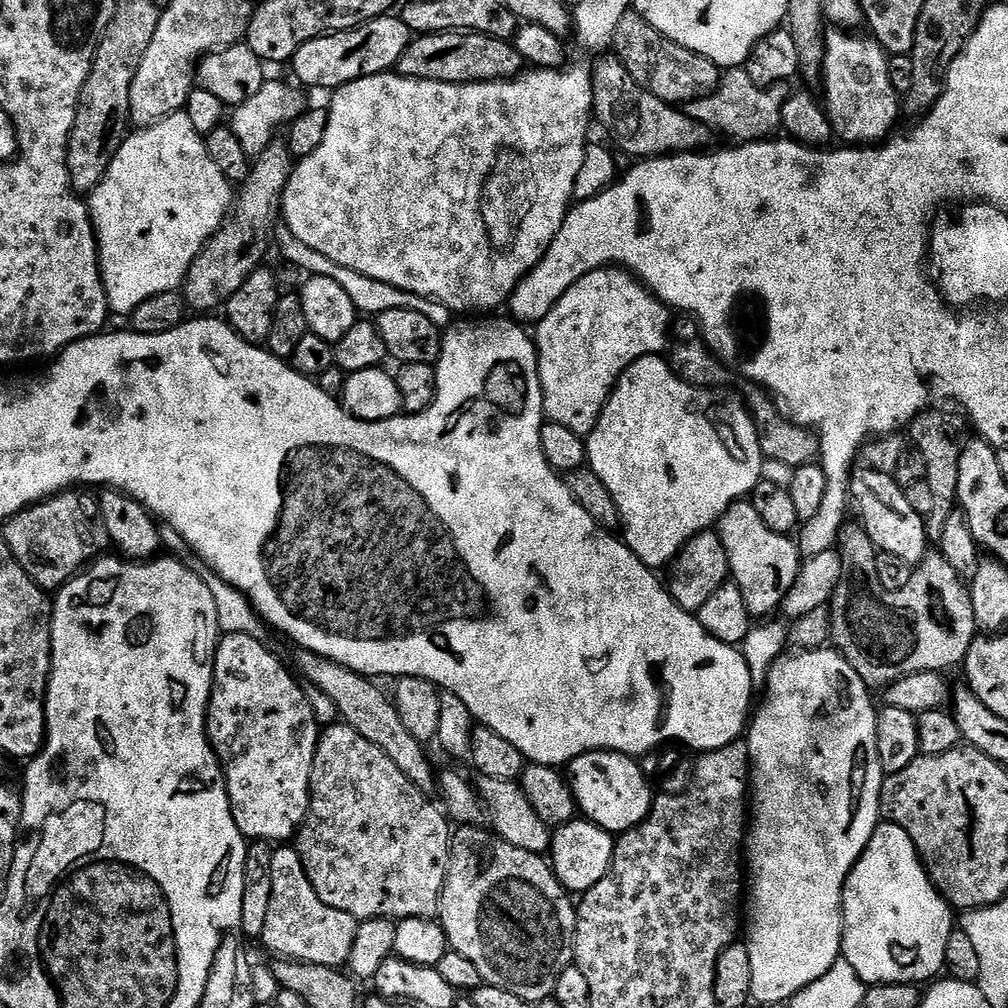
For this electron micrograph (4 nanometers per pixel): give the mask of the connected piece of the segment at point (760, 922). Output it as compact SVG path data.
M825 646L813 652L797 651L796 656L784 654L772 663L766 692L768 697L759 701L746 728L748 762L750 765L750 823L746 828L746 932L748 928L748 957L750 958L750 990L752 1000L760 1004L780 1004L791 1001L806 986L818 982L822 974L829 972L842 956L844 938L844 883L856 865L856 859L866 850L876 825L881 823L880 791L885 772L878 762L878 738L876 737L877 705L872 705L873 693L864 679L836 650Z

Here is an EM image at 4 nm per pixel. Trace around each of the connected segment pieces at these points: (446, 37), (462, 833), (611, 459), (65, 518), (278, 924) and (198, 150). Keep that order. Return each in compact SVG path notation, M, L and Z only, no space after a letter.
M430 32L409 43L398 65L399 75L415 80L437 80L447 84L470 84L482 80L520 75L522 61L513 43L477 32Z
M460 826L451 833L450 847L448 849L448 869L444 875L444 888L440 892L438 922L444 928L449 949L462 954L462 958L472 962L478 969L478 974L484 984L489 984L502 990L510 990L510 994L518 994L518 998L529 1002L544 1000L547 996L549 999L556 991L556 983L562 974L562 970L569 967L570 964L570 945L574 940L576 926L576 909L573 897L564 891L564 887L560 885L555 872L552 871L551 863L541 853L518 850L518 846L510 846L510 842L500 839L499 836L491 831L485 830L483 832L481 828L480 826Z
M639 363L632 364L621 374L620 379L612 393L608 395L608 401L600 411L598 422L586 437L586 464L587 467L602 482L602 486L610 492L610 498L616 504L619 523L624 524L622 539L628 545L634 555L640 559L646 567L653 570L663 569L672 563L672 559L694 538L699 532L709 531L724 515L724 511L738 500L751 497L756 485L762 479L762 466L766 459L764 451L760 449L760 439L756 434L756 424L745 405L720 392L711 392L711 387L695 388L686 380L681 380L671 367L664 368L640 368Z
M65 490L49 496L47 500L41 500L39 504L31 504L17 516L11 516L3 525L3 543L8 545L12 557L19 562L21 568L27 570L28 577L39 588L59 590L106 544L104 532L96 524L92 525L91 514L84 509L83 502L74 493L75 491Z
M280 846L277 852L271 853L268 861L268 876L271 879L270 906L266 910L266 926L262 943L273 952L273 957L286 960L305 960L308 964L322 966L344 966L348 963L348 955L352 949L358 921L356 917L346 914L342 910L334 910L334 906L326 906L322 898L316 896L314 886L306 874L300 861L300 853L292 846Z
M183 110L174 113L173 116L164 117L157 124L149 124L136 130L136 133L134 132L125 135L123 142L120 143L120 149L114 154L114 158L102 178L102 182L90 193L92 227L96 230L96 242L100 249L100 277L106 290L108 310L109 313L116 315L117 312L124 318L131 317L132 311L138 306L142 306L142 302L146 302L146 298L154 298L158 294L183 289L184 279L194 262L194 258L204 249L204 244L212 237L212 233L220 229L220 224L228 215L234 199L233 185L224 177L222 170L218 170L218 166L214 166L214 158L210 158L205 137L192 129L190 118Z

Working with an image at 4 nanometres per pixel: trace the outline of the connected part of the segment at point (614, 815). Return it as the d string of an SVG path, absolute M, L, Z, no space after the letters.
M583 752L567 765L566 779L572 785L579 815L607 832L628 832L652 811L654 791L648 785L649 777L633 757L620 752Z

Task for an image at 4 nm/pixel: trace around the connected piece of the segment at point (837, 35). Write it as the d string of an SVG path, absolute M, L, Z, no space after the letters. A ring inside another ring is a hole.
M825 31L822 103L837 141L848 146L875 146L895 129L892 127L900 116L900 108L902 112L902 100L890 82L890 57L884 47L875 38L856 35L860 34Z

